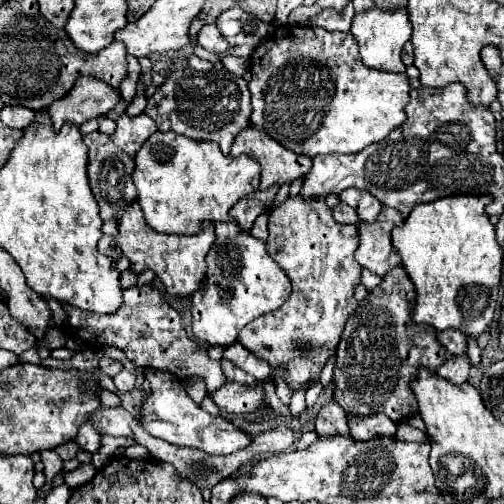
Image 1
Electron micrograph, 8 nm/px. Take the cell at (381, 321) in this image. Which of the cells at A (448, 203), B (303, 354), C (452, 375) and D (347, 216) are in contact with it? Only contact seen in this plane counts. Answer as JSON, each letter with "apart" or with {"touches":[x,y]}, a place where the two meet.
{"A":{"touches":[415,300]},"B":{"touches":[343,328]},"C":{"touches":[442,364]},"D":"apart"}

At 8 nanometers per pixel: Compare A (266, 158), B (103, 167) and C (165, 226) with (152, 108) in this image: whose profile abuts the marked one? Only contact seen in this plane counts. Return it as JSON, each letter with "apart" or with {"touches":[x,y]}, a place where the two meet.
{"A":{"touches":[236,136]},"B":"apart","C":{"touches":[196,139]}}

